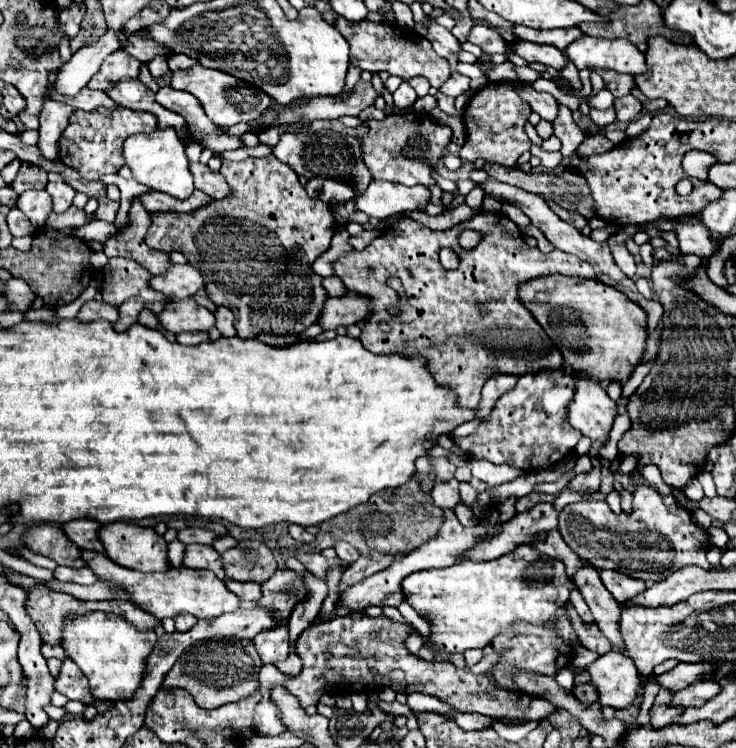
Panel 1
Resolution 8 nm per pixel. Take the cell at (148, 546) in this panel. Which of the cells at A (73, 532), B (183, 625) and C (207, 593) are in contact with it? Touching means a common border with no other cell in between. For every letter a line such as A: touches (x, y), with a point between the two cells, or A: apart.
A: touches (101, 540)
B: apart
C: touches (134, 570)

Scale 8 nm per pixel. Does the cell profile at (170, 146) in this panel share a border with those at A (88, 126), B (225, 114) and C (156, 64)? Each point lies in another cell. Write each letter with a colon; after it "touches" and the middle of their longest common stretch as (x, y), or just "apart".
A: touches (129, 136)
B: apart
C: apart

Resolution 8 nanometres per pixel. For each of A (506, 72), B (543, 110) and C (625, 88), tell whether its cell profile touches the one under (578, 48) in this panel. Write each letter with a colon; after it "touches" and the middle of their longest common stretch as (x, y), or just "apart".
A: apart
B: apart
C: touches (620, 72)

